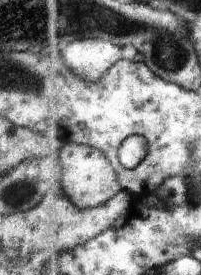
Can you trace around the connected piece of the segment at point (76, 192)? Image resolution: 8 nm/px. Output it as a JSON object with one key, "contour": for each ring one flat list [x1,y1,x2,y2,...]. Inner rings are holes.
{"contour":[[66,142,60,157,64,166,64,193,79,207,90,209,105,205,124,190,118,171,103,150,82,143]]}

